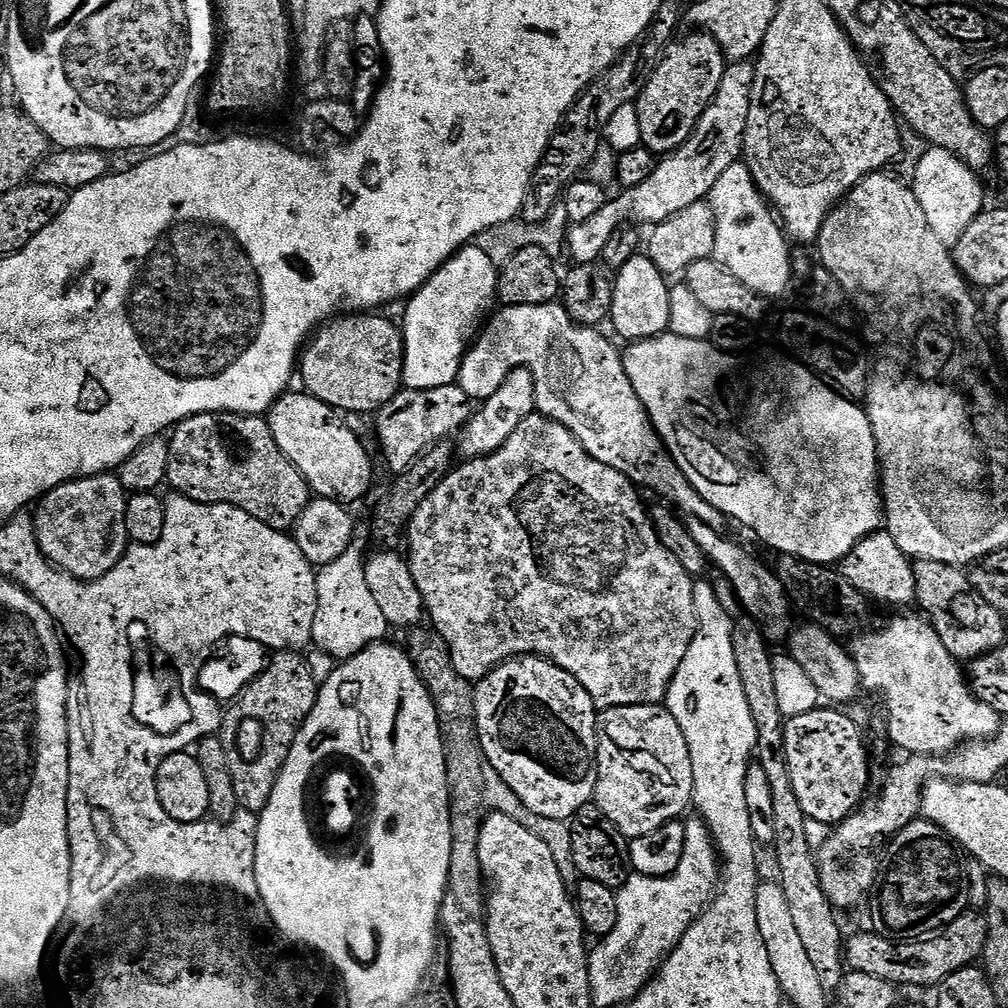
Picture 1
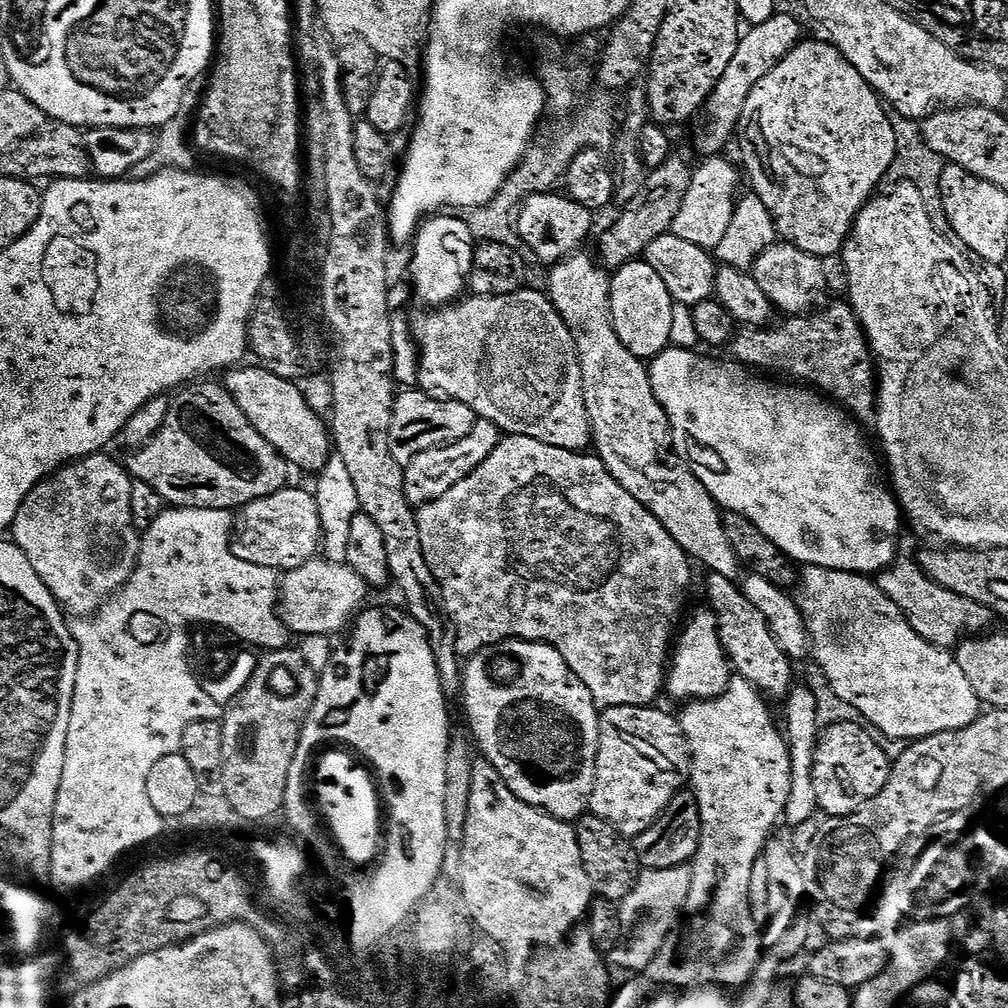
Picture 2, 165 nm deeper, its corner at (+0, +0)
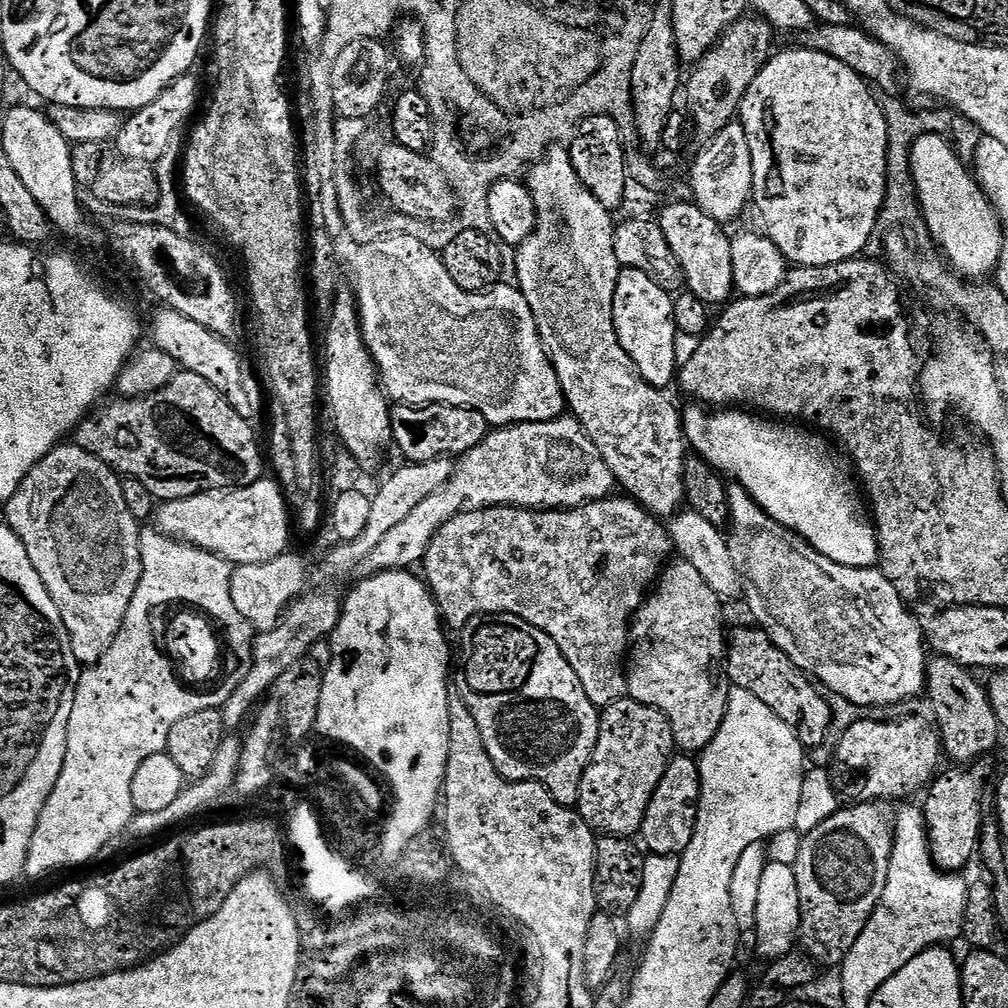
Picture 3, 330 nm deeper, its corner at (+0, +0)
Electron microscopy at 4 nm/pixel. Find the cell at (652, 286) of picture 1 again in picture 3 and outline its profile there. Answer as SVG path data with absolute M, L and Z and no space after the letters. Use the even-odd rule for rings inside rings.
M625 268L618 278L618 286L614 290L614 330L618 334L618 342L626 354L634 362L640 376L650 386L661 390L667 389L668 383L678 376L678 365L674 358L674 338L676 323L672 309L673 297L665 288L658 286L642 270Z

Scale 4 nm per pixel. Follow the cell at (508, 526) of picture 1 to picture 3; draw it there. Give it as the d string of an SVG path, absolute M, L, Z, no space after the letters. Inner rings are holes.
M631 498L616 499L594 500L571 510L537 510L507 506L483 508L473 512L459 512L454 518L450 518L450 522L446 522L446 526L442 526L434 534L428 552L422 561L422 569L424 568L424 572L422 571L423 579L431 588L436 605L440 607L443 623L449 629L462 630L470 621L481 616L501 616L509 612L511 616L517 616L526 622L530 622L530 626L550 634L550 638L554 638L554 642L558 646L558 650L562 650L566 662L570 662L570 666L574 666L574 674L578 674L578 682L582 682L582 690L586 690L586 698L590 698L590 702L595 704L597 709L603 710L608 705L625 699L628 696L626 657L630 652L632 617L644 605L650 589L660 579L660 574L669 563L674 549L669 529L665 525L663 528L660 525L663 523L657 517L653 516L651 512L644 511Z

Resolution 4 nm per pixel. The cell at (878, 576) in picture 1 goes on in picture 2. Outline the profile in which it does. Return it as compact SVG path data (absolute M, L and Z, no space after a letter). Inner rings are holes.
M896 558L892 560L892 562L875 577L875 581L877 586L882 590L882 594L886 594L886 598L890 598L892 605L896 607L900 615L907 620L909 626L911 626L922 639L933 644L935 648L951 649L953 646L959 645L960 641L965 639L969 634L984 634L993 627L991 624L994 623L994 617L991 610L978 602L974 602L970 598L962 598L962 594L954 594L950 590L938 586L938 582L931 580L929 576L920 569L919 563L917 563L915 559L902 560L902 558Z

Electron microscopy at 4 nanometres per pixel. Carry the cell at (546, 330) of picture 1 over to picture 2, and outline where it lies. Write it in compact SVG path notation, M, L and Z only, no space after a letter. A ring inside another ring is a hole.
M521 290L505 296L469 295L467 298L461 298L447 306L440 306L435 310L424 310L424 313L416 321L413 319L410 327L420 354L419 387L429 394L457 400L470 406L470 410L474 410L477 418L489 420L500 429L501 433L510 436L538 438L538 442L546 442L550 446L558 446L571 452L585 451L592 444L592 427L584 401L582 366L580 365L580 355L576 352L576 339L572 337L572 332L566 326L564 319L560 317L558 310L552 305L551 299L543 291L540 291L541 293L528 291Z

